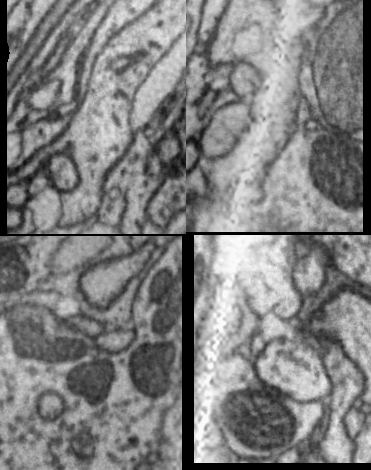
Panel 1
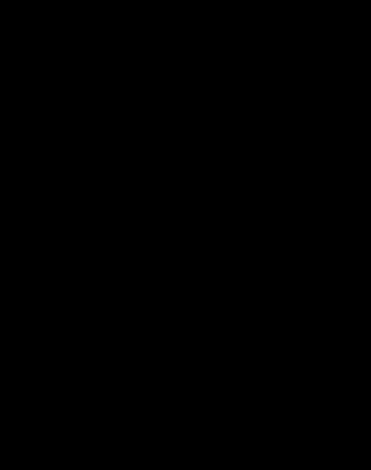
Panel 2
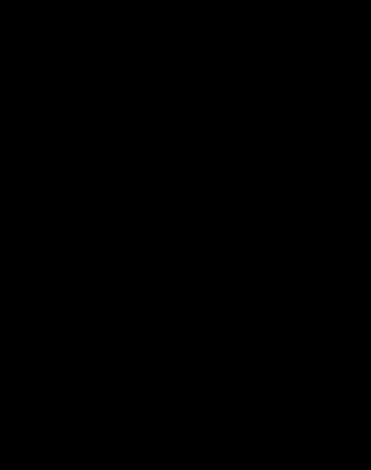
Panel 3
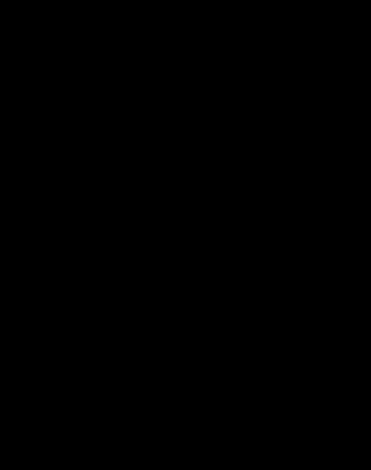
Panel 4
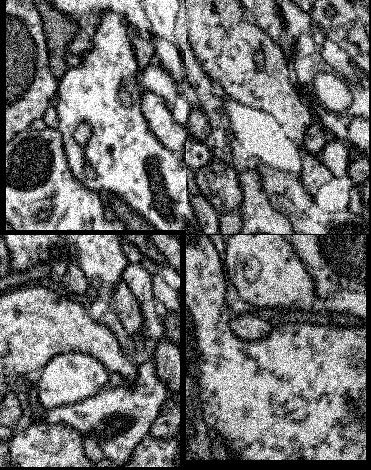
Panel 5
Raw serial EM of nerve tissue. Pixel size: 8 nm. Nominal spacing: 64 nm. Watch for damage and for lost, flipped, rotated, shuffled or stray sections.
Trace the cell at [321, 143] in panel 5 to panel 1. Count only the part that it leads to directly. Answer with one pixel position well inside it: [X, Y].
[63, 174]

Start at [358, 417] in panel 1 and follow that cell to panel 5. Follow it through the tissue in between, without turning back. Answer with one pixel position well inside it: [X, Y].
[8, 416]

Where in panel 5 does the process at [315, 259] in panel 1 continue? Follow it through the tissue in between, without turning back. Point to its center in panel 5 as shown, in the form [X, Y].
[74, 281]

